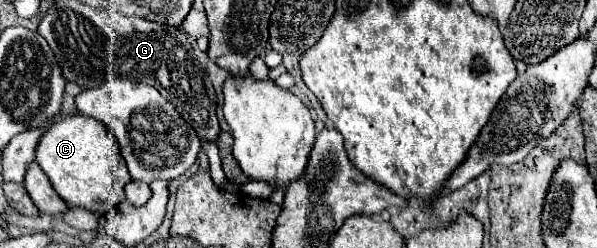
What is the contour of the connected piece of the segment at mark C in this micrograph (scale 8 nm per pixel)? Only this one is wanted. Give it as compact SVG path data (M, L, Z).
M83 114L65 116L51 124L37 146L37 164L51 180L55 192L71 208L87 208L99 216L111 212L125 200L123 186L131 180L113 132L101 122Z

